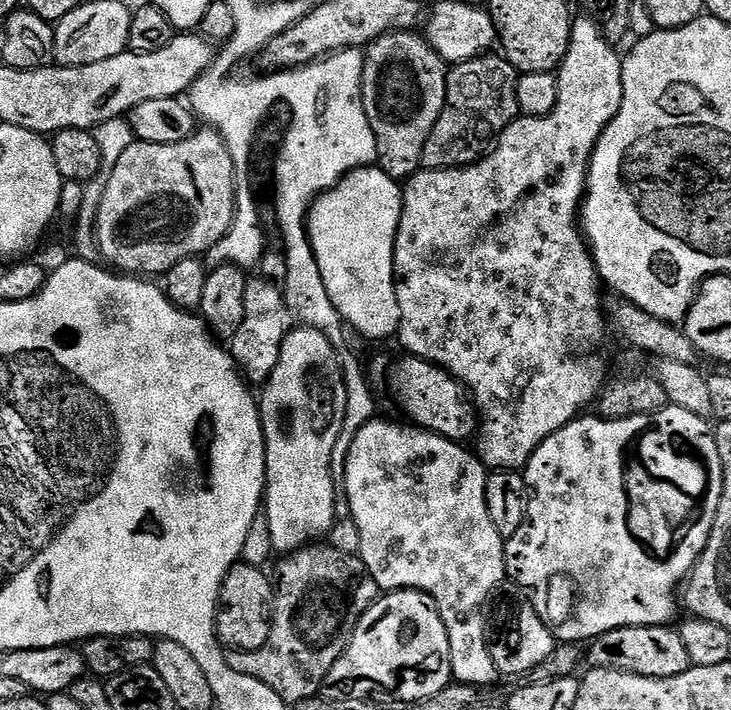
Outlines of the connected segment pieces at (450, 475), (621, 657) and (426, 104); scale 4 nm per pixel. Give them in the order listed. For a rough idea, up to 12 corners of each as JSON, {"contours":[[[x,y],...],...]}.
{"contours":[[[373,418],[342,496],[385,593],[423,592],[455,683],[498,680],[505,537],[475,451]],[[672,626],[610,630],[589,669],[674,678],[693,667]],[[415,31],[366,49],[378,167],[422,168],[449,65]]]}

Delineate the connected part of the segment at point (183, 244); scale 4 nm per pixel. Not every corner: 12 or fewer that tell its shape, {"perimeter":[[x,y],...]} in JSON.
{"perimeter":[[201,127],[118,158],[103,263],[160,278],[232,229],[234,162]]}

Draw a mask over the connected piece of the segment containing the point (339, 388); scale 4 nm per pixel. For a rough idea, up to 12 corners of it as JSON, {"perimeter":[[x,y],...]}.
{"perimeter":[[285,335],[264,381],[262,519],[273,553],[338,519],[341,357]]}

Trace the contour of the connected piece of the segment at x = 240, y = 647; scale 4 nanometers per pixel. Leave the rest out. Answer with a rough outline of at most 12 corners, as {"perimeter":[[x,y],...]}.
{"perimeter":[[237,562],[220,588],[221,645],[253,652],[268,640],[274,584]]}

